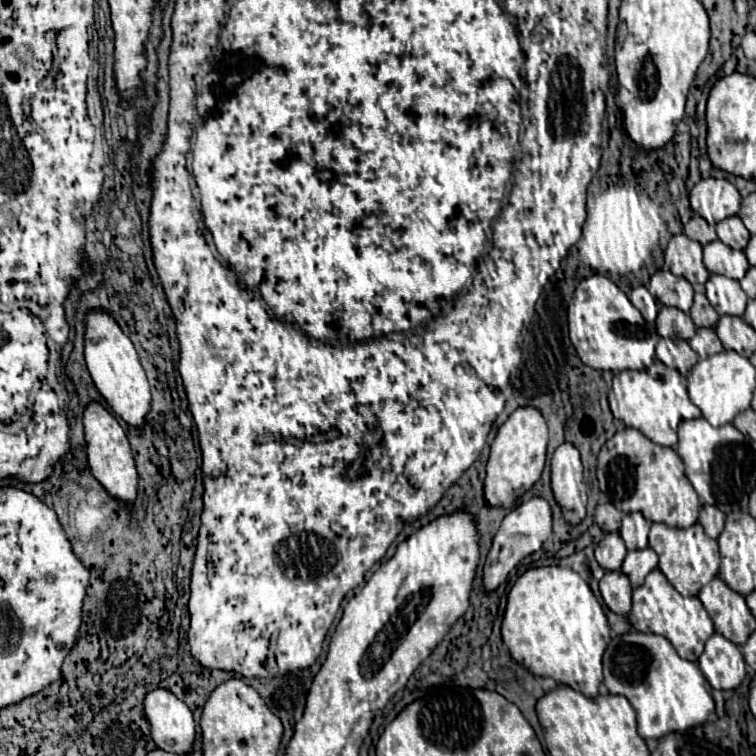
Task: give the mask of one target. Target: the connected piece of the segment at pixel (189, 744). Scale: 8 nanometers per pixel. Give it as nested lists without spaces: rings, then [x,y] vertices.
[[[154,689],[144,699],[144,713],[158,749],[186,755],[194,751],[196,723],[184,701],[166,689]]]

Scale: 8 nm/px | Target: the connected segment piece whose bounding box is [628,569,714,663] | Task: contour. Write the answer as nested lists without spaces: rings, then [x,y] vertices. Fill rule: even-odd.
[[[654,569],[644,585],[636,587],[632,593],[632,611],[628,615],[632,627],[636,631],[642,633],[656,633],[666,637],[674,649],[678,651],[678,655],[682,659],[688,659],[692,663],[698,661],[698,657],[704,651],[704,643],[708,641],[708,637],[714,635],[714,625],[712,619],[708,617],[704,605],[700,603],[698,597],[682,597],[664,577],[664,573],[660,569]]]

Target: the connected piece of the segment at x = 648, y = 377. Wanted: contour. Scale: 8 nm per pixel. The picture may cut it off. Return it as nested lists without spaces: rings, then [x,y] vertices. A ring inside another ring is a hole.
[[[656,361],[646,371],[622,371],[612,381],[612,393],[618,401],[620,421],[626,427],[638,429],[650,441],[676,449],[678,443],[678,425],[686,419],[702,417],[700,409],[688,399],[686,377],[682,377],[676,369],[668,369],[664,363]]]

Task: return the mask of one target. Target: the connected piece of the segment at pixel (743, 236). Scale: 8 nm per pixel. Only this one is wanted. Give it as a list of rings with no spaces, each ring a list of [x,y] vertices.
[[[728,217],[724,221],[718,223],[716,227],[716,233],[718,233],[718,239],[732,247],[732,249],[746,249],[748,241],[750,241],[750,233],[746,233],[746,227],[742,225],[742,221],[738,221],[738,217]]]

